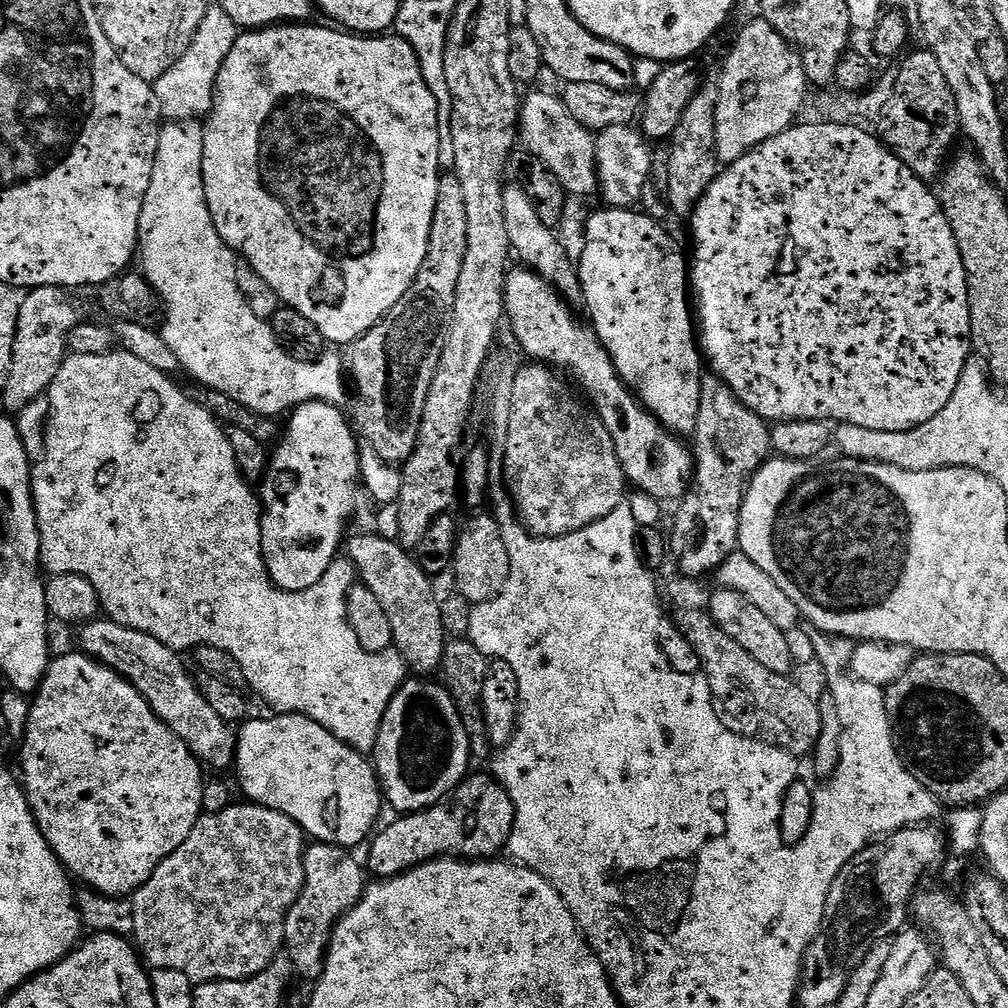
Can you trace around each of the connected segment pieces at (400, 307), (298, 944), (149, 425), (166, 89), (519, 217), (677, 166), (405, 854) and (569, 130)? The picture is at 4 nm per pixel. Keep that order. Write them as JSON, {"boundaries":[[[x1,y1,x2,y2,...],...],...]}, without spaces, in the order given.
{"boundaries":[[[444,174,440,177,440,185,438,186,438,202,434,206,434,222,430,226,430,242,428,243,428,249,426,250,426,258,422,262,422,266,418,270,418,278,414,278,414,282,410,286,410,290,406,290,406,294,402,294,402,298,398,301,397,304,391,310,383,316,376,324,376,326,369,330,367,334,364,336,359,336,357,340,354,341,353,344,347,345,343,349,342,359,344,362,344,370,347,376,347,379,350,381,351,387,352,384,356,387,356,420,355,423,358,425,360,423,359,431,362,433,364,431,364,436,367,443,372,447,375,452,377,452,380,457,384,460,388,461,389,464,393,466,403,465,405,460,409,460,410,457,414,454,414,450,416,449,416,443,418,442,418,434,420,433,420,427,422,426,422,410,426,410,426,394,430,394,430,382,434,382,434,370,438,370,438,358,442,358,442,346,446,346,446,334,450,334,450,326,452,325,452,315,454,314,454,294,458,290,458,274,462,274,462,258,466,258,466,198,462,198,462,186,458,182,458,178,454,174]],[[312,842,307,845,304,853,304,888,286,918,284,931,283,951,290,958,295,975,305,976,309,982,320,979,324,969,324,960,328,956,328,943,332,940,332,932,336,929,337,922,360,901,360,896,365,890,365,869,355,860,353,853,346,848,339,848,337,844,322,844]],[[113,350,107,352,104,356,95,356,94,354,82,354,81,356,69,355,65,359,64,365,58,370,58,374,54,378,54,382,48,387,46,397,49,400,50,410,48,416,48,425,45,430,45,453,42,454,40,461,34,464,32,469,32,501,36,507,36,521,38,522,38,530,40,531,40,562,45,573,56,575,82,575,85,576,94,586,94,590,100,599,100,606,103,615,107,619,118,622,122,626,126,626,130,630,142,630,142,634,150,634,150,638,158,638,158,642,162,642,166,646,170,646,176,652,181,654,187,653,186,650,195,650,203,644,206,646,214,646,220,650,226,650,226,654,230,654,230,658,234,658,234,662,238,662,238,666,244,675,244,683,250,689,253,688,266,703,280,714,295,714,305,716,314,722,318,722,318,726,322,726,326,730,330,730,330,734,334,734,343,744,349,744,355,752,363,752,365,754,375,753,376,743,378,742,378,730,382,726,382,718,386,714,386,710,390,706,390,702,394,698,394,694,404,684,405,680,409,679,410,669,408,663,403,656,395,650,389,650,382,653,368,653,362,648,358,642,358,635,351,628,347,616,347,596,353,585,357,583,358,576,352,567,351,560,347,558,338,558,330,566,330,570,326,570,326,574,322,574,322,578,318,578,318,582,314,582,314,586,310,586,310,590,298,590,297,592,287,592,282,590,272,581,268,573,268,567,264,561,264,551,262,550,262,528,260,526,260,518,262,515,262,504,252,493,253,485,245,480,244,475,240,472,238,462,234,458,234,450,230,450,230,442,228,441,228,433,222,427,220,421,215,420,210,413,202,406,198,406,198,402,194,402,188,397,187,391,182,387,179,388,175,384,175,379,170,378,169,373,159,372,154,366,150,366,150,362,142,362,142,358,132,356,129,352,123,350]],[[219,6,208,8,206,18,202,18,202,26,198,26,198,34,194,42,190,42,190,50,162,74,154,82,160,115,165,121,200,120,207,117,212,110,212,97,216,94,218,74,222,70,222,62,226,62,226,54,234,50,234,42,240,37,241,29]],[[505,183,504,197,502,198,502,214,506,214,506,234,510,234,513,253,518,257,519,263,537,272,543,280,548,281,561,296,569,301,581,299,580,273,574,267,574,260,568,257,566,249,560,245,560,240,553,229,548,228,539,217,534,202,527,196,523,183]],[[705,82,698,94,690,98,690,106,682,110,682,120,670,138,668,148,668,204,684,218,691,217,696,203,702,199,718,175,716,159,716,107,719,83]],[[485,774,485,776,469,775,453,790,451,796,441,800,440,803,431,804,420,812,397,815,395,817,397,820,393,824,386,825,384,829,381,827,370,840,372,849,368,852,368,864,366,860,367,871,373,877,387,878,401,876,403,872,408,872,420,864,427,864,430,860,441,858,487,860,507,849,515,817,516,807,503,784,500,784,488,774]],[[532,90,523,97,520,107,518,136,532,158,541,162,558,178,564,191,571,197,588,196,599,189,596,174,595,135,569,114,563,99,557,95]]]}

